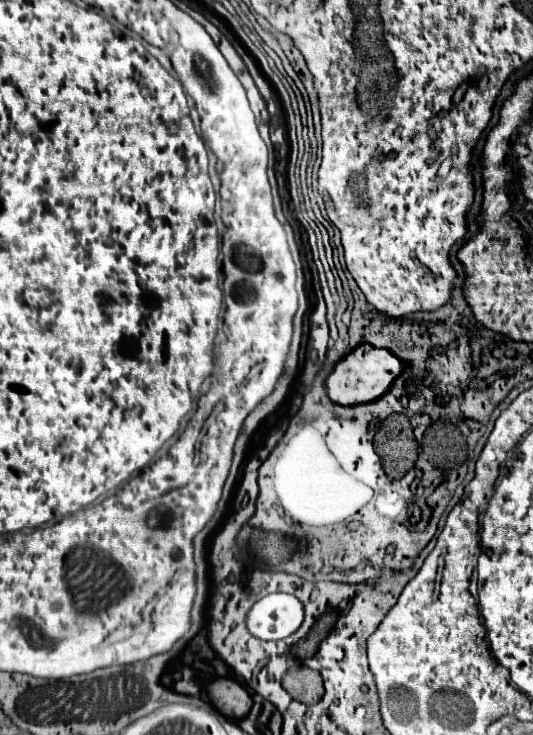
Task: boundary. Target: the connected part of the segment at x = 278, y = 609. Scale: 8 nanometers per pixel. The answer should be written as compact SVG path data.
M272 593L256 601L248 613L248 629L258 639L284 639L304 621L304 605L290 593Z

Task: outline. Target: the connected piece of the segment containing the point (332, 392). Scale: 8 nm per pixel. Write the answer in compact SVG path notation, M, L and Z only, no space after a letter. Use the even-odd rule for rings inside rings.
M356 347L350 355L346 355L332 375L326 379L326 389L328 395L334 403L338 405L360 405L360 403L370 403L386 395L392 387L392 383L404 373L406 363L400 361L396 355L392 355L386 349L376 349L376 347Z

